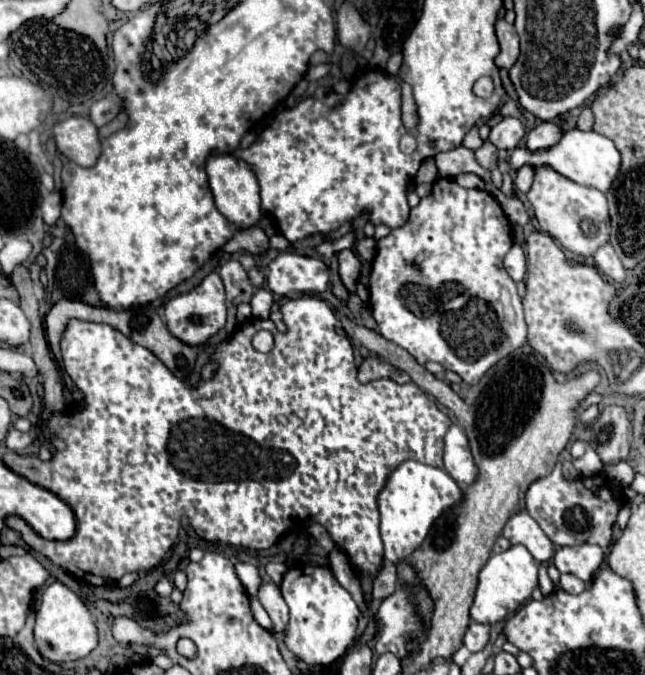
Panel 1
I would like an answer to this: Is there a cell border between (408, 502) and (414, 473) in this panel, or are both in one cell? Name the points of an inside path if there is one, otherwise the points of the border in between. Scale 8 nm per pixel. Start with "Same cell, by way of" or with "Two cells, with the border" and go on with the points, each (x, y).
Same cell, by way of (411, 487)

